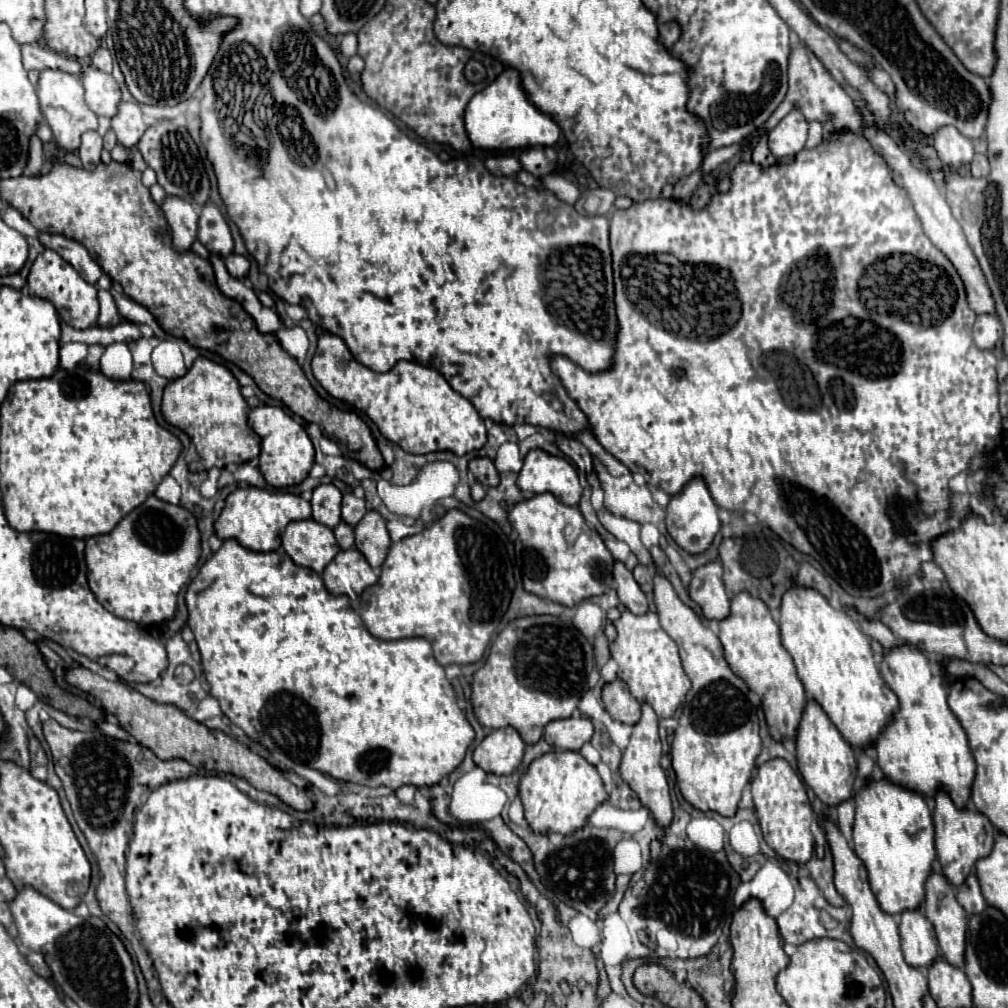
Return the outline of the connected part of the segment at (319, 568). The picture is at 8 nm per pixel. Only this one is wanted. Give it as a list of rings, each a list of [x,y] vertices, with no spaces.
[[[311,518],[289,522],[281,542],[295,564],[311,568],[317,574],[323,574],[325,566],[339,552],[333,530]]]

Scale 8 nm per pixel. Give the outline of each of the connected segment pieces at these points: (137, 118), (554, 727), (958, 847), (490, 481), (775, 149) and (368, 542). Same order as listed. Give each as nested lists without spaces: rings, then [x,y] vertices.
[[[121,102],[115,118],[111,118],[111,128],[115,130],[119,144],[123,144],[125,148],[133,148],[147,130],[139,104]]]
[[[571,716],[549,722],[543,730],[547,744],[561,750],[579,750],[593,736],[593,722],[587,716]]]
[[[937,790],[935,794],[933,822],[935,822],[935,848],[937,848],[939,862],[943,864],[941,866],[943,874],[951,884],[961,886],[965,878],[971,874],[973,864],[991,852],[995,840],[993,838],[995,828],[985,814],[971,808],[957,808],[945,790]]]
[[[473,458],[473,460],[469,460],[469,470],[485,488],[499,484],[499,472],[497,472],[491,458]]]
[[[791,110],[771,132],[769,132],[769,150],[779,160],[785,156],[797,154],[807,140],[807,120],[799,110]]]
[[[369,510],[355,528],[355,548],[367,558],[371,568],[379,568],[389,552],[391,538],[379,512]]]

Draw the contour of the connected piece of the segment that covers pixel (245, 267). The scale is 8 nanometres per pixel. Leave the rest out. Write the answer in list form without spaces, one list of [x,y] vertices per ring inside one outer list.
[[[229,254],[225,258],[225,266],[227,266],[229,274],[233,278],[239,278],[239,280],[243,280],[249,272],[249,260],[245,256],[239,256],[239,254]]]

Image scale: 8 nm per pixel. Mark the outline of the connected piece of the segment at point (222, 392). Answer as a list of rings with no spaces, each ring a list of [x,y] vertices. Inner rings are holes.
[[[199,356],[191,370],[171,380],[163,390],[161,412],[163,418],[189,434],[197,450],[197,460],[189,464],[191,472],[209,470],[213,466],[225,468],[229,464],[243,464],[259,456],[261,438],[247,424],[247,402],[239,392],[239,382],[229,368],[209,358]]]

